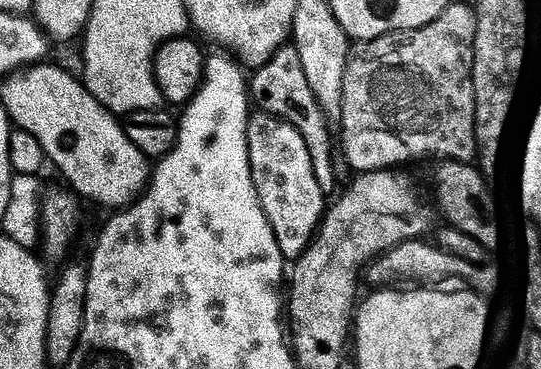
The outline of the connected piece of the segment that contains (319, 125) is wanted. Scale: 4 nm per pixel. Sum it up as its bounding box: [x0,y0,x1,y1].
[250,47,332,163]

